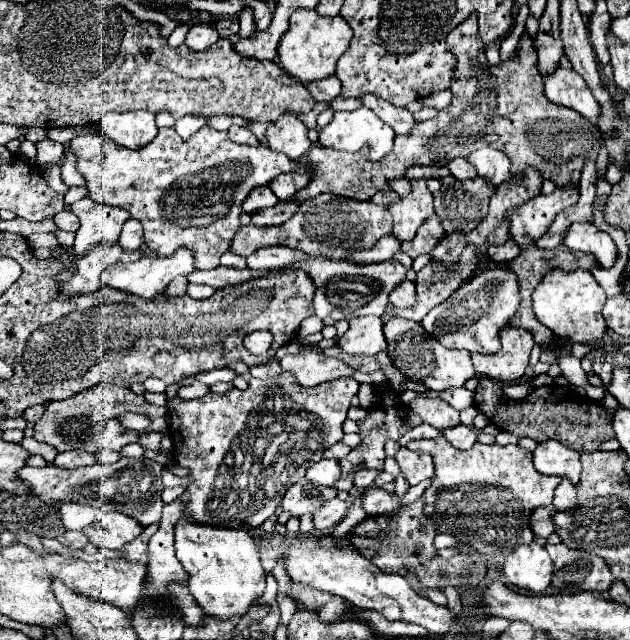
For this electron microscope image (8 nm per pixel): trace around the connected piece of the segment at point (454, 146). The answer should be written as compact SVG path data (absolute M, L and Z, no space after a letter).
M475 16L471 20L465 20L451 36L447 36L451 52L455 52L455 58L459 58L459 72L455 72L453 80L453 102L439 110L439 116L427 120L427 122L417 122L413 132L409 136L397 136L393 150L379 162L369 164L363 160L363 154L349 154L349 152L337 152L337 150L327 150L323 146L313 146L307 152L309 166L313 166L313 176L307 188L311 188L311 198L319 196L321 192L337 194L337 196L347 196L353 200L371 200L375 192L387 190L389 182L395 178L403 178L405 170L413 164L425 164L425 166L445 166L447 162L455 160L457 156L469 156L475 152L479 146L489 146L495 150L501 150L507 154L511 160L511 170L515 172L525 172L527 168L535 168L541 172L545 180L553 180L557 188L573 188L579 190L579 178L585 162L597 160L599 148L601 148L601 132L591 124L591 140L581 140L589 132L589 124L579 112L555 106L543 96L542 76L538 71L537 55L533 50L533 42L523 34L521 46L523 50L509 62L499 62L497 66L489 66L485 60L483 48L479 48L479 36L475 36L477 24Z

